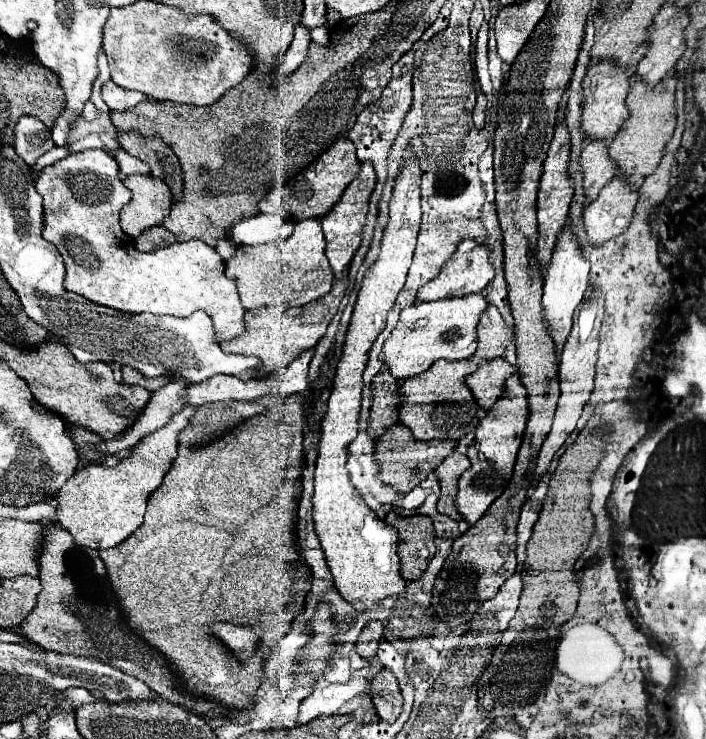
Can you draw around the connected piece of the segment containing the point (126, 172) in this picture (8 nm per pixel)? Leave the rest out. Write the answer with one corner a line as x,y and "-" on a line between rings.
117,150
113,152
119,168
121,168
121,174
123,176
133,176
133,174
149,174
149,168
147,164
143,164
139,158
127,154
125,150

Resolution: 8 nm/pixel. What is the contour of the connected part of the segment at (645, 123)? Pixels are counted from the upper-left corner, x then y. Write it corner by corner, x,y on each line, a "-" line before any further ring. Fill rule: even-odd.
667,76
663,78
655,88
649,88
645,82
637,80
633,84
633,90
627,98
629,106
629,118
609,144
611,158
617,160
619,172
627,174
633,186
639,186
643,178
647,178
661,162
665,154
665,146
673,136
677,116
675,116
675,88
677,88
677,78

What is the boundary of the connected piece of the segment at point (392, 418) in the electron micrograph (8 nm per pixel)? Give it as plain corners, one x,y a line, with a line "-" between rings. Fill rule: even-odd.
371,408
371,434
375,438
383,436
387,432
389,426
397,424
399,422
399,414
397,414
397,408
391,410
391,408

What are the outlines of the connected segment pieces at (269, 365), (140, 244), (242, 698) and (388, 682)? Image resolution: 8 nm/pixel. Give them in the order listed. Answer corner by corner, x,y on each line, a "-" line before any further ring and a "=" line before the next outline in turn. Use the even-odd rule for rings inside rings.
347,276
335,278
329,294
325,294
319,300
309,302
301,308
289,308
283,314
275,314
273,308
247,310
245,312
247,332
243,336
237,336
235,340
229,340
229,344
221,344
221,348
231,354
259,356
263,360
263,368
257,372
257,378
279,372
279,370
287,368
287,364
291,364
291,358
295,358
295,354
299,354
303,348
313,348
325,336
325,330
327,330
329,322
333,320
333,316
337,314
347,286
349,286
=
161,225
151,227
134,240
135,246
141,252
151,252
155,248
171,246
175,242
177,242
175,236
=
271,392
267,396
259,396
255,402
265,406
265,412
247,418
245,422
239,424
239,428
233,428
219,440
213,440
203,446
179,444
179,456
175,458
173,468
167,472
167,476
161,484
161,490
153,492
153,496
149,498
143,528
139,528
139,532
135,532
135,536
129,536
123,544
119,544
119,548
107,548
107,550
99,552
107,566
109,580
119,596
119,602
125,610
125,616
127,616
127,622
131,624
131,628
135,628
149,644
155,644
155,648
159,648
171,660
171,664
175,664
175,670
179,672
179,676
183,676
183,684
187,684
187,688
195,688
195,692
203,692
203,696
211,696
211,700
219,700
221,704
231,704
233,708
253,708
255,706
255,694
265,678
263,664
267,660
267,654
279,646
279,640
291,632
293,620
299,614
303,614
305,594
307,594
307,578
309,578
309,566
305,564
301,548
297,546
297,534
295,534
297,532
297,502
295,502
297,484
295,482
299,480
301,466
303,466
303,434
305,434
303,426
305,426
307,414
309,414
307,408
311,406
311,400
305,394
281,396
279,392
-
219,622
229,622
235,626
247,626
247,628
255,628
255,630
259,628
263,632
263,634
259,634
255,652
247,660
239,660
227,646
219,644
219,640
215,636
211,636
211,626
219,624
=
389,668
373,678
371,694
379,718
385,722
395,722
403,710
403,696
399,690
399,682

